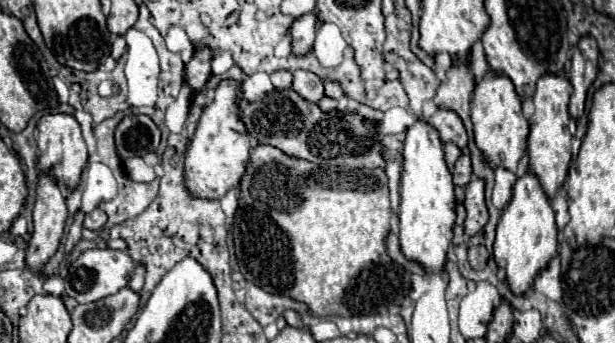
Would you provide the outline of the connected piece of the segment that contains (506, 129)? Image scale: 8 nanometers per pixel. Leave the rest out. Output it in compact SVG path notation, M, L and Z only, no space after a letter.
M489 71L483 77L483 81L477 83L477 87L473 91L471 119L473 119L475 143L481 149L485 163L491 169L505 167L507 171L515 173L521 157L525 155L529 123L521 113L521 99L515 93L513 83L509 79L505 79L503 75L495 75L493 71Z

